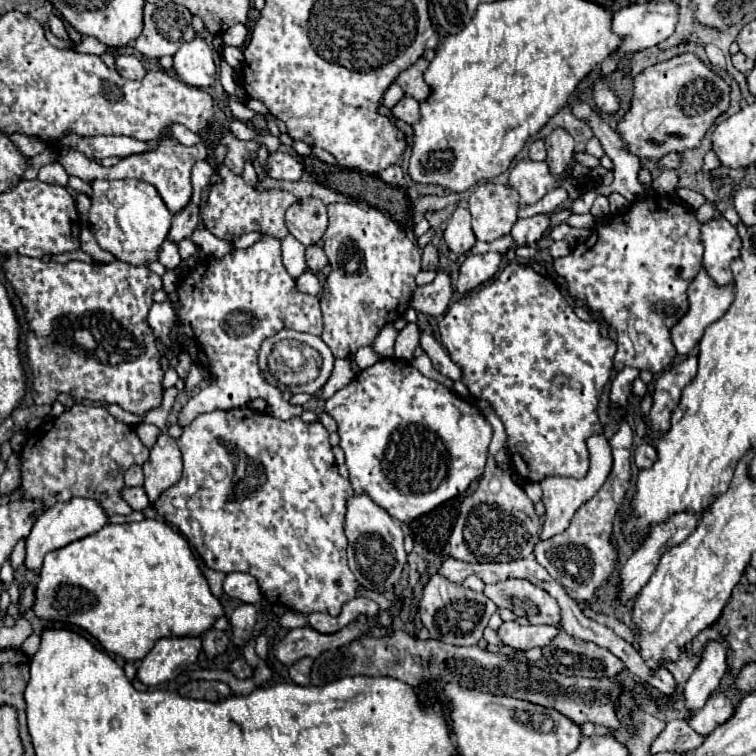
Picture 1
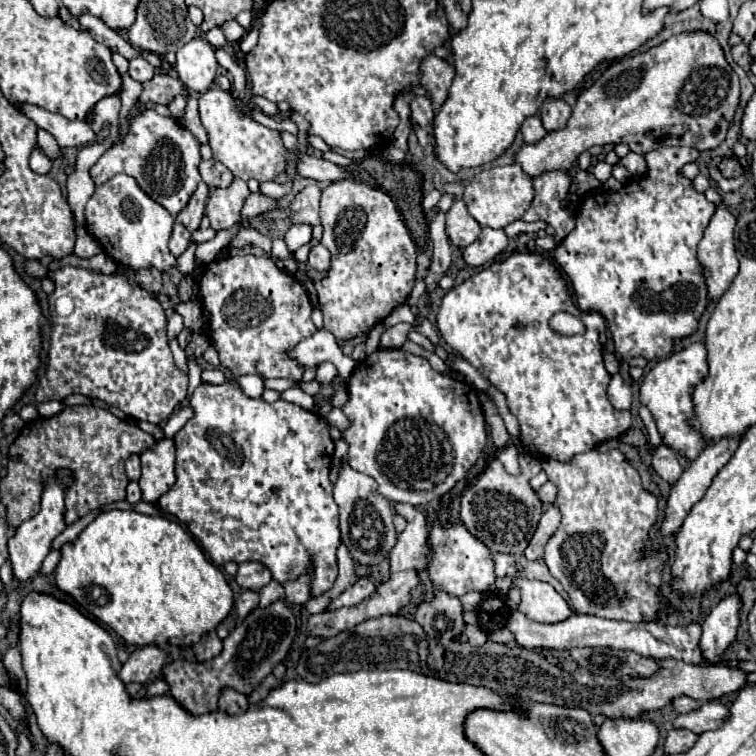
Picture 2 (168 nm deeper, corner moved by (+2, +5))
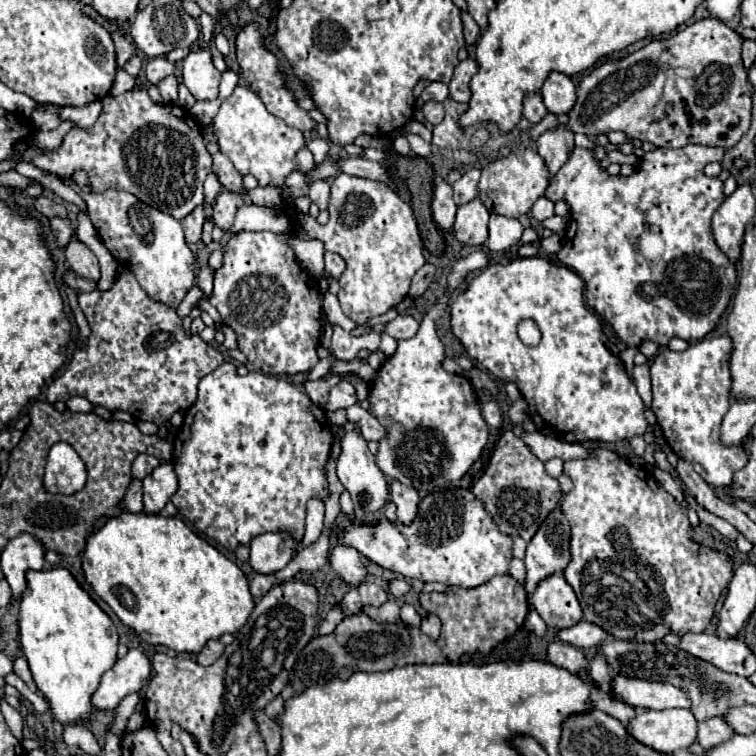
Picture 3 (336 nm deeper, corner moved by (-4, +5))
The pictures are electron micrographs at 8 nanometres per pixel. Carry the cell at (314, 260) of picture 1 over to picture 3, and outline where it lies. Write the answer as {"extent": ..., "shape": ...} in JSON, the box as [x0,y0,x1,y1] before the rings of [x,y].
{"extent":[324,253,346,279],"shape":[[[324,253],[324,269],[326,269],[326,275],[330,275],[330,277],[334,277],[334,279],[338,279],[340,275],[342,275],[342,271],[344,271],[344,267],[346,267],[346,263],[344,263],[344,259],[340,257],[340,255],[336,255],[336,253]]]}

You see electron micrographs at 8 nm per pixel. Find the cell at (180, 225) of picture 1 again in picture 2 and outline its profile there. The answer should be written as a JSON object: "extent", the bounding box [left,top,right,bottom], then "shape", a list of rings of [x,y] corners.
{"extent":[176,181,208,231],"shape":[[[204,181],[198,183],[198,189],[194,191],[194,195],[188,201],[188,207],[176,217],[176,223],[186,225],[190,231],[196,231],[200,227],[200,219],[204,215],[206,209],[206,201],[208,201],[208,185]]]}

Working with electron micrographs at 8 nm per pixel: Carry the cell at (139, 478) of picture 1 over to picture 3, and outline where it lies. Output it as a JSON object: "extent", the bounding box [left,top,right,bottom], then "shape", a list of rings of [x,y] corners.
{"extent":[132,455,160,479],"shape":[[[138,455],[134,459],[134,463],[132,463],[132,475],[136,479],[144,479],[148,473],[152,473],[152,469],[156,465],[160,465],[160,461],[156,457],[152,457],[152,455]]]}

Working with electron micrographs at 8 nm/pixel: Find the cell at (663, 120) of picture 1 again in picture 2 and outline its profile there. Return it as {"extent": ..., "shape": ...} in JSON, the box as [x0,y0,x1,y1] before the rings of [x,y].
{"extent":[516,29,738,177],"shape":[[[700,29],[690,33],[678,33],[648,51],[626,55],[624,59],[610,65],[602,73],[602,77],[594,81],[592,87],[584,89],[578,95],[576,105],[572,107],[572,115],[566,121],[566,127],[546,133],[544,139],[540,139],[538,143],[524,145],[518,151],[516,161],[530,177],[536,177],[546,169],[572,169],[572,163],[578,159],[578,155],[592,145],[626,143],[630,151],[640,155],[646,155],[650,149],[658,149],[660,145],[688,145],[700,151],[710,151],[724,141],[738,103],[738,75],[728,65],[718,39],[708,31]]]}

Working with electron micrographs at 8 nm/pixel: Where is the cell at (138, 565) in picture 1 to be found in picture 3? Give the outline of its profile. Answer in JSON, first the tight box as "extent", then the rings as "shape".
{"extent":[82,513,254,653],"shape":[[[120,513],[94,531],[82,551],[82,571],[94,593],[110,605],[118,619],[146,643],[164,645],[180,653],[198,653],[208,639],[238,631],[254,609],[248,581],[234,561],[200,539],[180,517],[148,513]]]}

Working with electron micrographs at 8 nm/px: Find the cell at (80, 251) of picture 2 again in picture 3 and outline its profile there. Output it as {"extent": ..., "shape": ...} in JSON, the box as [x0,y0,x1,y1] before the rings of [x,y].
{"extent":[66,239,100,281],"shape":[[[72,239],[70,245],[66,247],[66,259],[70,263],[70,267],[86,277],[86,279],[94,279],[98,281],[100,279],[100,267],[98,267],[98,259],[96,255],[78,239]]]}

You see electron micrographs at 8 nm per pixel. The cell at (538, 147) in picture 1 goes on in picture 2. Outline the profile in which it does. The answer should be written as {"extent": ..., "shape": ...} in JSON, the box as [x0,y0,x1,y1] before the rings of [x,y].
{"extent":[520,115,546,143],"shape":[[[538,115],[528,117],[528,119],[522,123],[522,129],[520,129],[520,131],[522,131],[526,143],[536,143],[536,141],[540,141],[540,139],[546,135],[546,129],[544,129],[544,125],[542,125],[542,121],[540,121]]]}

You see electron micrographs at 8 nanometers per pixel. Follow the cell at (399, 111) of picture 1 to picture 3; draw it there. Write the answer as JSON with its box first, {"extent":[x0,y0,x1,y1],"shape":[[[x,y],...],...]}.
{"extent":[422,101,444,125],"shape":[[[428,101],[428,103],[424,103],[424,107],[422,107],[422,113],[424,113],[426,121],[430,121],[432,125],[438,125],[438,123],[442,123],[442,117],[444,117],[442,103],[438,103],[438,101]]]}

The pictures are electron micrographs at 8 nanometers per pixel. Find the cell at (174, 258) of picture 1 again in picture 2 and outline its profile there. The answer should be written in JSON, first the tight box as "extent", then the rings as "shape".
{"extent":[170,223,190,257],"shape":[[[176,223],[170,237],[170,251],[174,253],[174,257],[180,257],[188,245],[190,245],[190,231],[184,225]]]}

